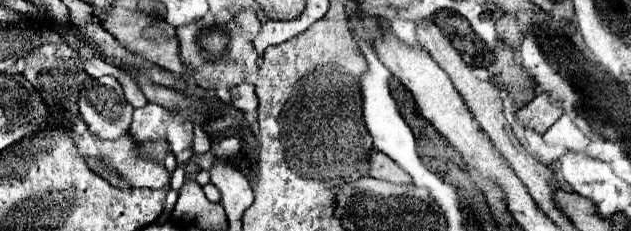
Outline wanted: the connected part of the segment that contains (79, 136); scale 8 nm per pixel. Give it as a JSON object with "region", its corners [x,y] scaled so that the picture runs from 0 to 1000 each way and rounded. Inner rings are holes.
{"region":[[[122,502],[116,528],[109,528],[109,554],[113,554],[113,580],[116,580],[116,615],[125,649],[125,667],[132,684],[160,684],[166,693],[179,736],[185,736],[201,788],[208,814],[236,814],[236,823],[255,823],[261,805],[268,805],[271,788],[271,753],[265,745],[265,727],[246,693],[236,693],[236,684],[220,684],[217,667],[217,623],[211,615],[208,580],[195,580],[195,597],[185,597],[185,606],[163,606],[163,597],[154,597],[147,571],[141,571],[141,554],[135,545],[135,519],[128,502]]]}

